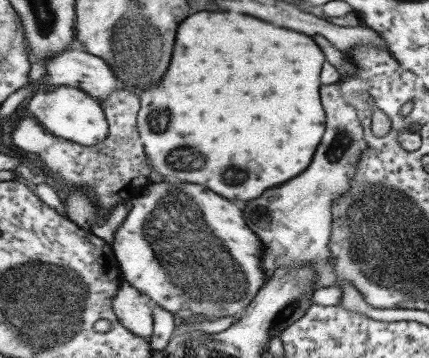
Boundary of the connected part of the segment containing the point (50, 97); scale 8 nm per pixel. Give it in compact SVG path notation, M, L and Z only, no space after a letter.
M54 85L50 91L41 89L31 96L27 110L33 112L38 122L50 133L85 146L101 142L108 133L108 122L101 105L80 88Z

